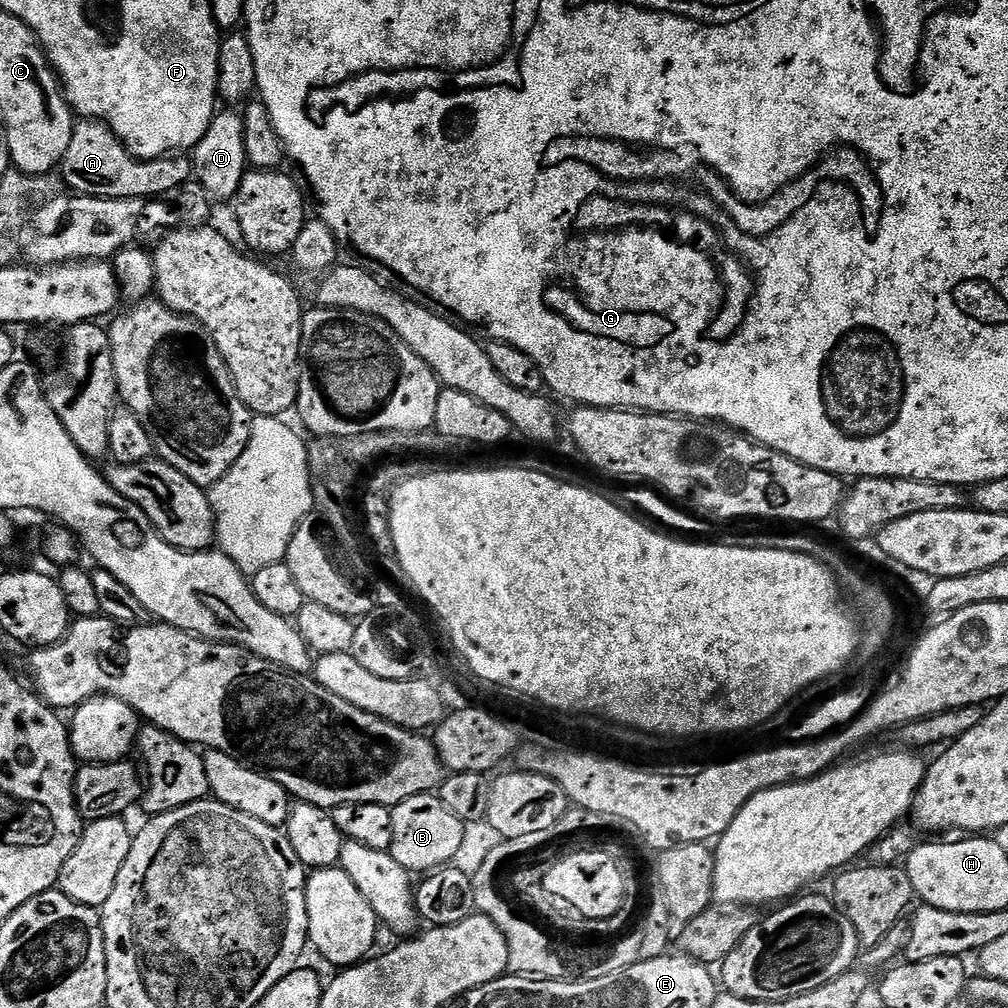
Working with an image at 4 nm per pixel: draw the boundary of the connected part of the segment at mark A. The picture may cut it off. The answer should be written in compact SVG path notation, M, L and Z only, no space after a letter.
M87 118L77 119L73 123L70 146L66 146L66 154L60 163L58 176L61 176L73 188L73 193L82 196L97 196L107 200L138 198L145 202L167 197L168 193L175 192L176 189L193 179L192 161L187 155L169 154L159 156L157 160L137 160L135 156L128 153L128 147L108 129L106 124L102 123L101 120Z

